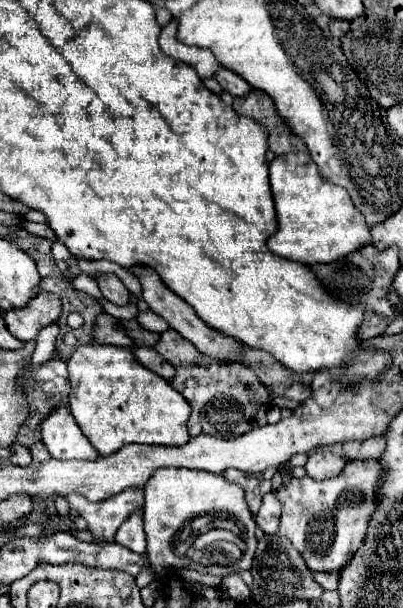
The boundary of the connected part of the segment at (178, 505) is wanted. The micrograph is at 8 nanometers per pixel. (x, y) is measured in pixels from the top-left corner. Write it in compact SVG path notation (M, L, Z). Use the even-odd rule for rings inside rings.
M165 467L155 471L155 475L151 475L145 487L143 521L149 563L163 577L177 569L193 569L197 573L209 573L219 577L225 577L227 573L235 573L241 569L251 569L253 553L257 549L255 519L247 507L245 491L239 485L227 481L223 475L177 467Z

